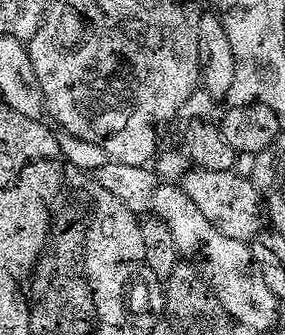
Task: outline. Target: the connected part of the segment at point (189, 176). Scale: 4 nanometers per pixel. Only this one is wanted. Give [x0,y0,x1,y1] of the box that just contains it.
[181,169,265,243]

